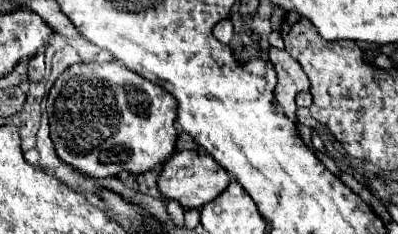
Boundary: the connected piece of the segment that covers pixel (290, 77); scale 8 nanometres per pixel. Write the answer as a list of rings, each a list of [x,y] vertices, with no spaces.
[[[277,47],[269,49],[269,59],[275,65],[275,71],[279,75],[279,83],[275,87],[275,99],[285,109],[285,115],[295,121],[295,95],[302,91],[309,91],[309,79],[301,65],[287,53]]]

